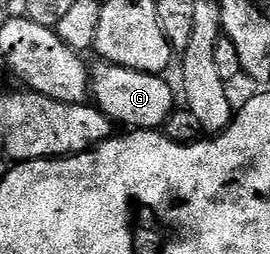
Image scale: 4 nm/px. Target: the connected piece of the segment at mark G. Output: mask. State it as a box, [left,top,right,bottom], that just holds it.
[90,63,178,131]

